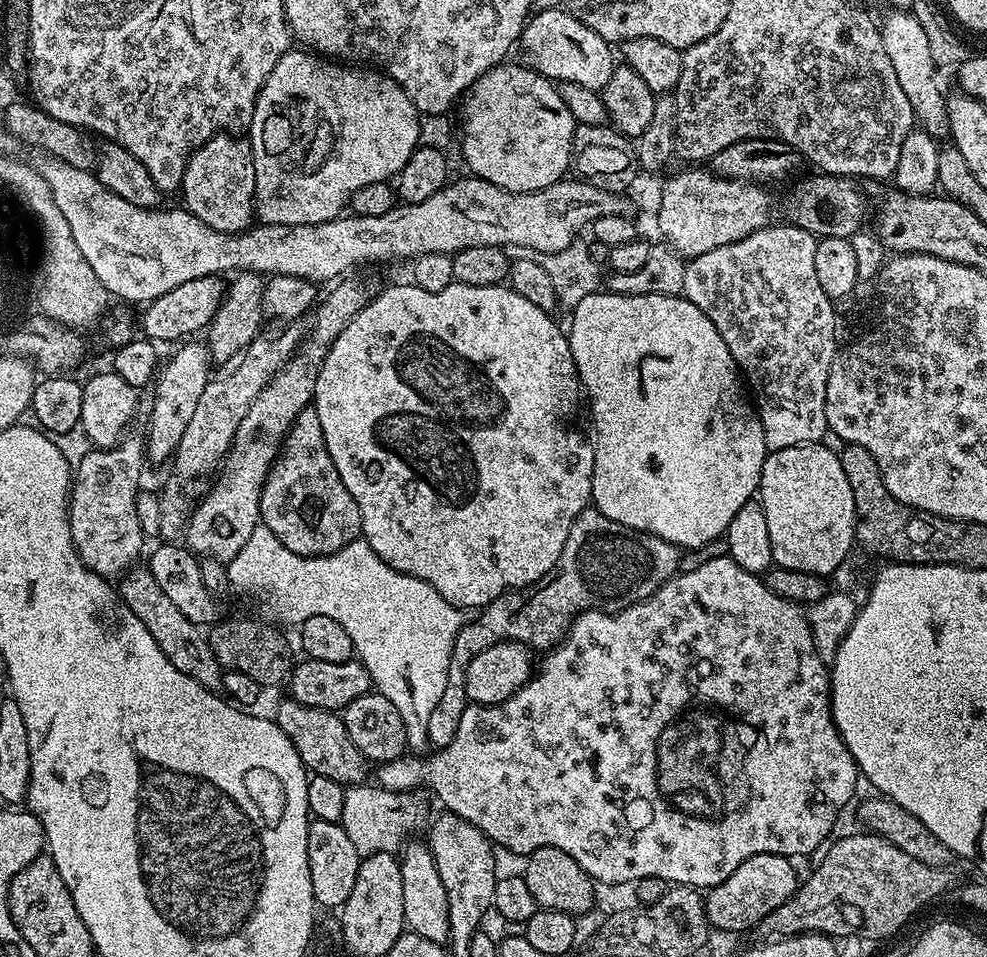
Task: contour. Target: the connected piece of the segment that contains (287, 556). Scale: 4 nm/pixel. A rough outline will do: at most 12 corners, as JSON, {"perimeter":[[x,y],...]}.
{"perimeter":[[365,540],[227,561],[292,626],[318,614],[423,741],[466,616]]}

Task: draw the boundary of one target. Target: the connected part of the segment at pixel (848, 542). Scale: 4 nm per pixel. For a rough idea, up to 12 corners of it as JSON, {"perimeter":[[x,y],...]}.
{"perimeter":[[824,442],[769,451],[772,562],[828,578],[857,543],[854,490]]}

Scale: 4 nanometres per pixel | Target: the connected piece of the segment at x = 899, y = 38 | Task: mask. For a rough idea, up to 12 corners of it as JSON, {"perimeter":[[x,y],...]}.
{"perimeter":[[911,10],[878,24],[919,127],[948,136],[948,96]]}

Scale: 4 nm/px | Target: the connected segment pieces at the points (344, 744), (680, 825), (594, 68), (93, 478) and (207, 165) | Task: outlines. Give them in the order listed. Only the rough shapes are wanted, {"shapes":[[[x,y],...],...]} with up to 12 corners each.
{"shapes":[[[285,698],[277,726],[313,776],[360,786],[369,761],[343,715]],[[721,554],[379,765],[707,890],[854,800],[805,609]],[[563,7],[529,15],[523,63],[602,90],[613,45]],[[145,437],[74,468],[70,534],[94,574],[120,578],[146,535],[135,502]],[[220,134],[184,167],[183,207],[219,232],[254,220],[256,172]]]}

